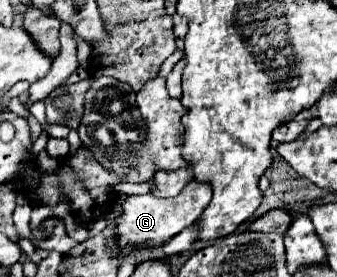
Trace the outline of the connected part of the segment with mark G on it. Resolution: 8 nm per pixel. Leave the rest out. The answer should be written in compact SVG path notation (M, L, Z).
M191 181L187 183L177 197L157 197L153 193L147 195L133 195L127 197L123 203L123 215L117 219L117 235L119 245L123 249L133 249L139 245L155 247L165 241L169 241L173 235L177 235L181 229L191 225L205 209L205 205L211 201L211 185Z

